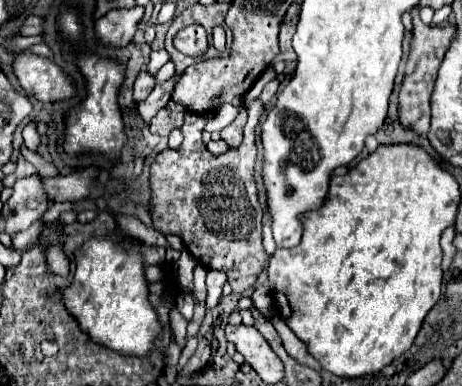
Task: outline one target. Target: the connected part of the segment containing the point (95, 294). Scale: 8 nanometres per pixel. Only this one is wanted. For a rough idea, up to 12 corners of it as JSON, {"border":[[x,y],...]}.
{"border":[[164,247],[75,252],[63,302],[95,342],[141,356],[161,334],[143,266]]}

